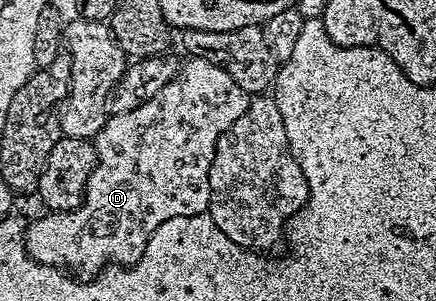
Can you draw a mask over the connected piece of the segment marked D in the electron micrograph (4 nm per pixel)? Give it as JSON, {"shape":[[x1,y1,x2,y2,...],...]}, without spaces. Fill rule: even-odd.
{"shape":[[184,59,179,73,149,102,141,102,129,114,108,115,101,131,93,137,95,165,89,174,83,200,71,212,47,212,25,228,25,247,30,259,60,269,76,278,94,278,108,266,136,264,147,239,169,218,202,216,209,202,209,166,213,162,217,138,241,114,245,114,249,93,241,90,225,70,213,62]]}

